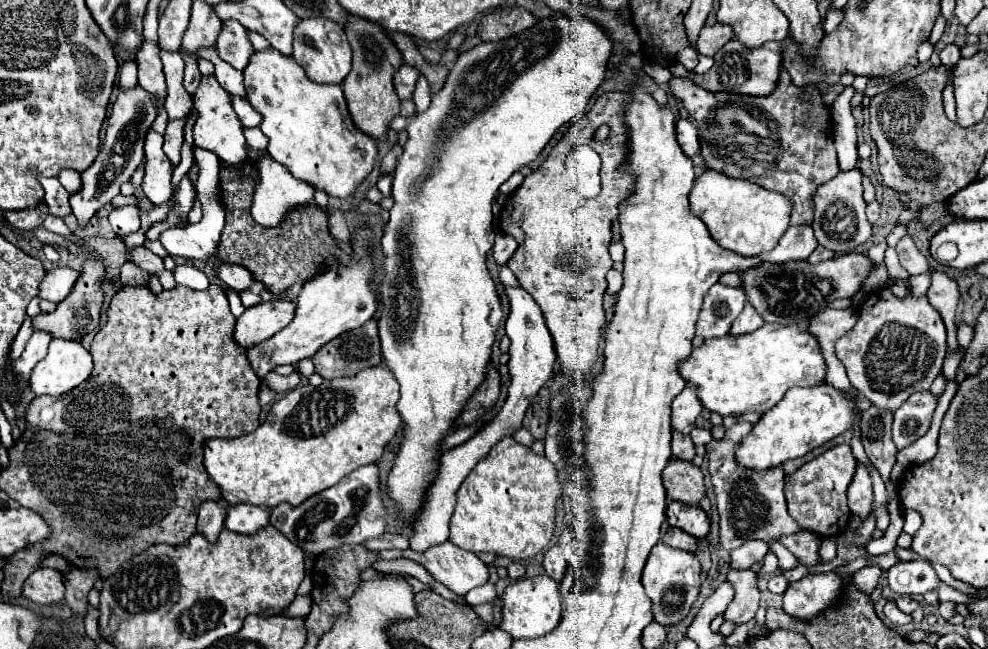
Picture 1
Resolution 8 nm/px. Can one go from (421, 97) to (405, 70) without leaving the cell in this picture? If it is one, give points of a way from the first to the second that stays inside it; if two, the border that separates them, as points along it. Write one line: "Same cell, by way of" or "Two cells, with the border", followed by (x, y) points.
Two cells, with the border (412, 98), (415, 91), (416, 81), (418, 80), (418, 77), (421, 74)

